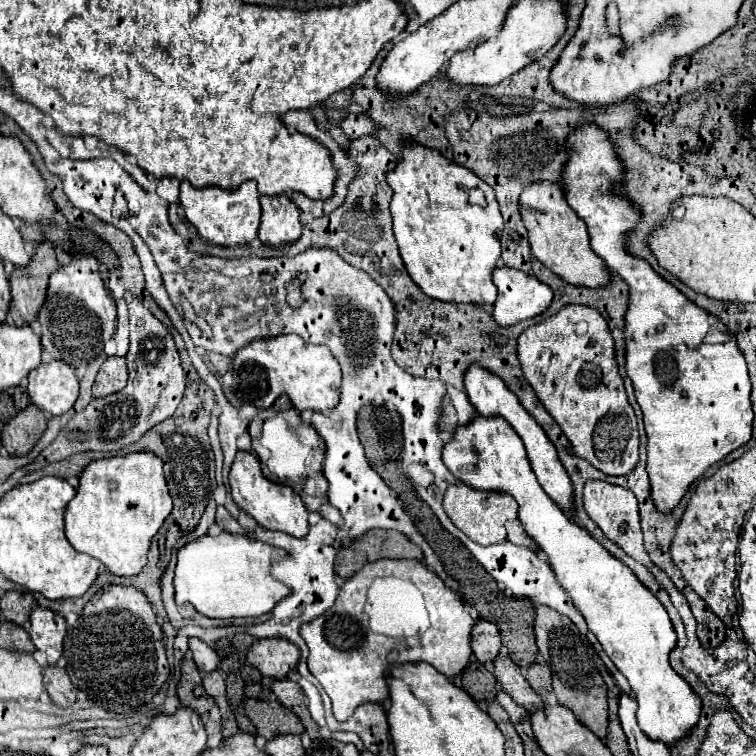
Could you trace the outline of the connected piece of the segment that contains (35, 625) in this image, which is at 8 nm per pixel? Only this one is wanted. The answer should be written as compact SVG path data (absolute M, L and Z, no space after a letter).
M36 608L30 616L30 638L34 646L48 656L48 664L54 666L62 656L62 642L66 636L64 616L48 610Z

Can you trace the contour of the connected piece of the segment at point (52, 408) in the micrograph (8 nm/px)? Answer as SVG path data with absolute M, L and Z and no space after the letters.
M62 362L40 364L28 376L28 396L40 410L60 416L68 412L78 398L76 374Z

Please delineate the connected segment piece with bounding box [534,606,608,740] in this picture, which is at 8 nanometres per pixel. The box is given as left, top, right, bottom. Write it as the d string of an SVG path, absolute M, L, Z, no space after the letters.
M536 606L536 624L534 624L536 644L540 650L540 656L546 660L546 664L552 668L552 686L558 704L570 708L574 716L592 730L600 740L606 740L608 734L608 690L604 684L604 678L598 674L596 664L592 660L594 650L590 642L578 632L572 620L568 616L558 614L552 608Z

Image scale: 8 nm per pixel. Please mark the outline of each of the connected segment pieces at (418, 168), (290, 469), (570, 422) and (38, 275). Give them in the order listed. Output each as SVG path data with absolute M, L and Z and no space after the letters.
M406 144L402 160L394 170L388 172L388 184L394 190L390 202L390 212L394 218L394 236L410 278L418 284L422 292L426 292L426 296L444 302L492 306L498 296L496 286L492 282L492 272L502 252L500 236L504 230L504 220L498 210L498 202L492 200L492 196L486 208L468 202L468 194L464 190L466 178L476 178L476 176L468 168L446 160L436 150L428 150L416 144Z
M284 398L276 400L272 408L268 410L258 410L254 420L248 426L248 432L252 436L252 448L262 464L262 472L268 480L274 480L278 484L290 486L294 492L300 494L304 500L306 508L310 512L318 512L322 518L330 520L338 528L344 526L344 520L340 512L330 506L328 502L328 482L322 474L322 462L324 462L324 452L326 446L322 446L320 436L316 430L300 420L300 414L296 408L284 402Z
M568 304L518 338L524 378L558 422L576 456L604 474L624 476L638 462L638 424L616 364L616 348L604 316L584 304Z
M44 242L38 246L34 260L24 266L16 268L10 274L10 288L12 288L12 306L10 306L10 320L16 326L32 324L46 300L48 278L52 272L60 270L60 262L56 260L54 246Z

